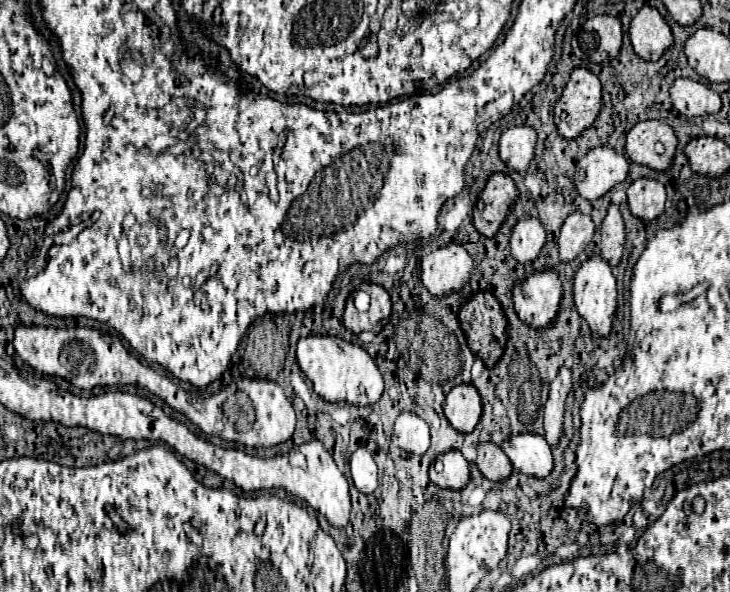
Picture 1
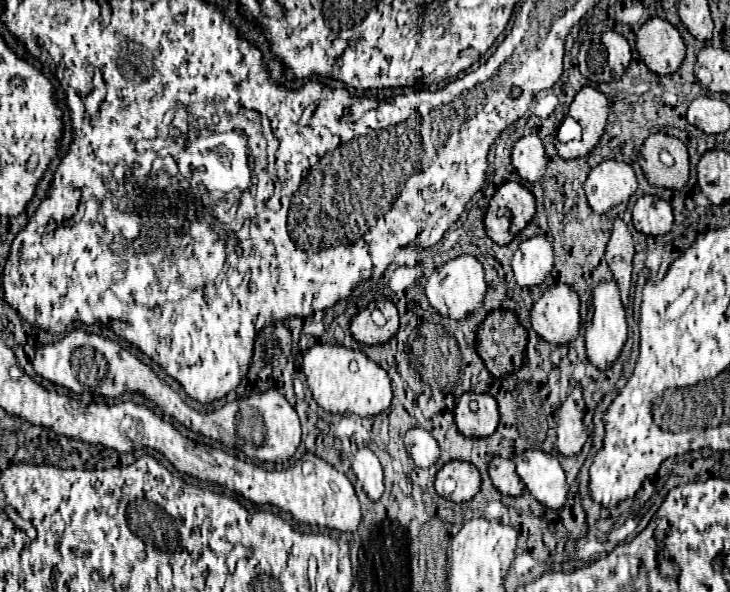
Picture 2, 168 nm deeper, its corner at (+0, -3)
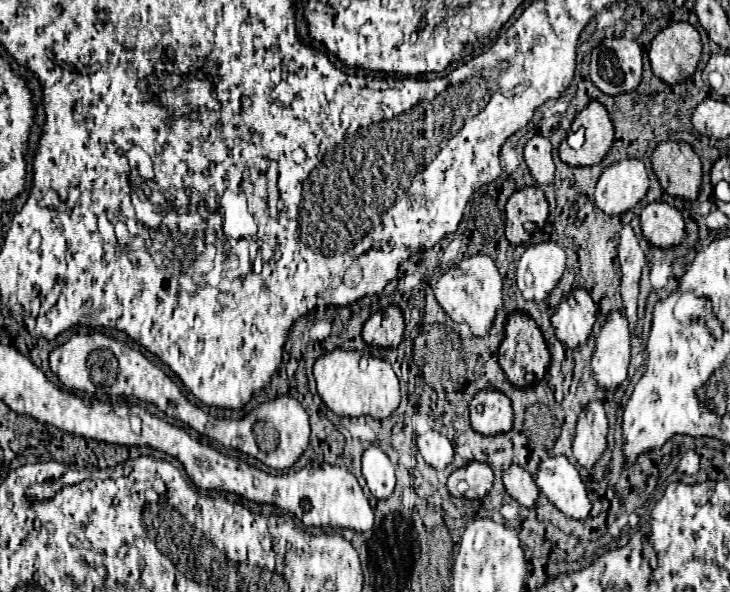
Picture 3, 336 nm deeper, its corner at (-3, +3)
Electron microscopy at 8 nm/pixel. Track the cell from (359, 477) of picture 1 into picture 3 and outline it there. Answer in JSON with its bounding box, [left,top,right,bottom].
[363,443,395,499]

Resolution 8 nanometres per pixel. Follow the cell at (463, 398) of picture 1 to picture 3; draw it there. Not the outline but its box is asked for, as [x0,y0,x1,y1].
[469,389,513,435]

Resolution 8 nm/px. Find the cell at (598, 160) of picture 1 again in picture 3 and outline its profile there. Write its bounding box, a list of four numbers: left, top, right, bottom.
[595,161,649,215]

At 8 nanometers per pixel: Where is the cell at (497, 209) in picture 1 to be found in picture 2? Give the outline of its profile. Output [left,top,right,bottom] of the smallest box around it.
[486,181,536,245]

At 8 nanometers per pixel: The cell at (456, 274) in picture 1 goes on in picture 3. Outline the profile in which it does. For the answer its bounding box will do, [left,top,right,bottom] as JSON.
[435,255,503,337]

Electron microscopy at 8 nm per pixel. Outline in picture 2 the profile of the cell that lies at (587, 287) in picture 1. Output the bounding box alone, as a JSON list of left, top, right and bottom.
[586,281,628,371]

